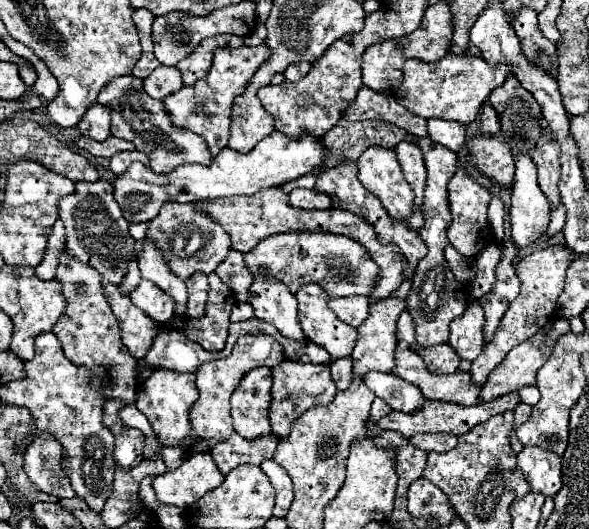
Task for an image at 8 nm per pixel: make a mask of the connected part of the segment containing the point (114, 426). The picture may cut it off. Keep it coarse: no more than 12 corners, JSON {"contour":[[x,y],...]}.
{"contour":[[123,401],[105,403],[105,425],[115,435],[121,469],[143,461],[145,437],[119,419]]}

